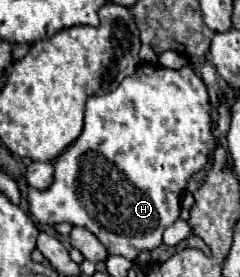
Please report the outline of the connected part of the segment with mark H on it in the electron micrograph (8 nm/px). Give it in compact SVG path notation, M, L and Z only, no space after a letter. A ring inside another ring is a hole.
M140 62L134 74L126 76L114 92L88 98L84 130L54 160L54 182L46 190L26 190L30 214L48 226L68 222L88 228L110 254L136 260L142 250L160 246L162 232L180 218L180 198L190 178L206 166L208 152L218 146L212 128L212 104L206 84L190 66L172 70Z

